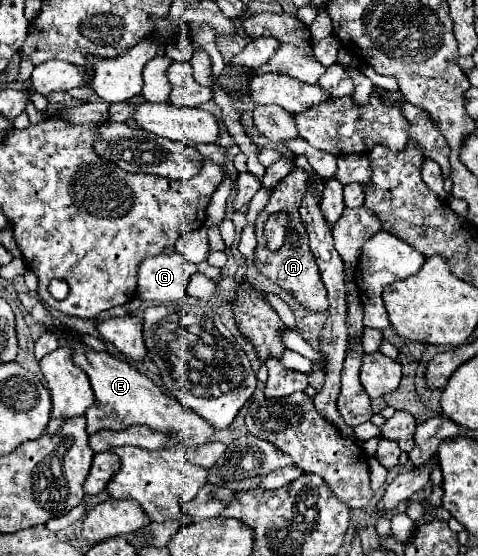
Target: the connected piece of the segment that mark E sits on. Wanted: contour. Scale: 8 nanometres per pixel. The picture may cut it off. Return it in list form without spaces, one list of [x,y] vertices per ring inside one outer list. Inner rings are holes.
[[[60,336],[60,342],[68,342],[68,346],[74,350],[74,362],[82,366],[92,382],[96,402],[86,410],[88,434],[94,434],[98,430],[124,430],[134,424],[146,424],[154,432],[162,432],[170,438],[166,442],[166,448],[178,444],[184,444],[186,448],[196,448],[212,442],[214,428],[202,416],[176,402],[176,398],[166,396],[148,376],[140,374],[128,362],[118,360],[108,352],[94,352],[72,336]]]

